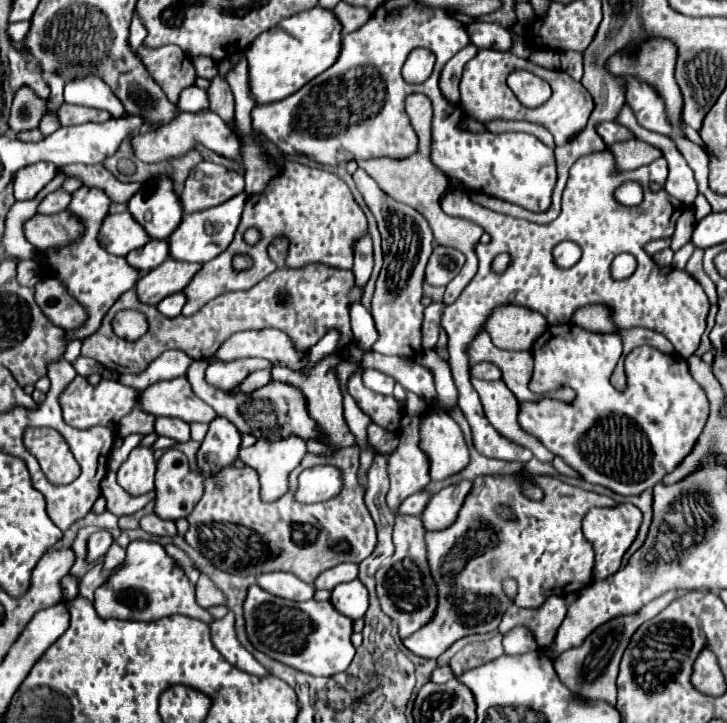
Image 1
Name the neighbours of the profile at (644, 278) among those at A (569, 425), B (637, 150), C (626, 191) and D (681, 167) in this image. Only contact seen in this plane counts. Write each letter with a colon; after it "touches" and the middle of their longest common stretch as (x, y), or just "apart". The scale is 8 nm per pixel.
A: touches (559, 323)
B: touches (629, 170)
C: touches (626, 204)
D: touches (666, 181)

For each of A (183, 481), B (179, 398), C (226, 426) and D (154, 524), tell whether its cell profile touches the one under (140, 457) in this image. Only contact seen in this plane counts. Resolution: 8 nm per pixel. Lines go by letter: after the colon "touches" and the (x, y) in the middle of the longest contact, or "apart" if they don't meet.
A: touches (154, 475)
B: apart
C: apart
D: apart

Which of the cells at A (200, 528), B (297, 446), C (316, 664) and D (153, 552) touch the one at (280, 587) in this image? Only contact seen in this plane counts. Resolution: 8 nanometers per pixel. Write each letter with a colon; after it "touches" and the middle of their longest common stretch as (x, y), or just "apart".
A: touches (288, 572)
B: apart
C: touches (281, 596)
D: apart

